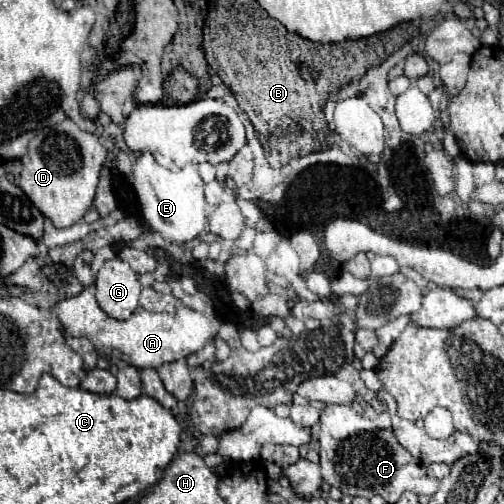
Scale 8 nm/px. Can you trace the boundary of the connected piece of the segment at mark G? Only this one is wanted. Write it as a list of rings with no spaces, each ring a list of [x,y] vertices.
[[[121,259],[105,261],[95,279],[99,307],[115,319],[129,319],[139,305],[141,283],[129,263]]]

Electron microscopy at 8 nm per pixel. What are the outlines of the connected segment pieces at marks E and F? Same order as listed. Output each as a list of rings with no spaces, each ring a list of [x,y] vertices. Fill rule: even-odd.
[[[141,153],[135,163],[135,195],[143,221],[169,243],[187,243],[207,227],[207,203],[203,197],[203,181],[195,165],[181,171],[169,171],[153,161],[151,153]]]
[[[325,405],[321,411],[321,431],[319,431],[319,445],[321,445],[321,477],[333,487],[339,487],[341,493],[351,497],[373,497],[381,495],[387,503],[395,503],[403,491],[411,491],[417,495],[433,495],[437,493],[441,481],[427,475],[425,467],[417,463],[407,449],[399,445],[391,429],[377,429],[375,423],[367,417],[361,417],[349,405]]]

